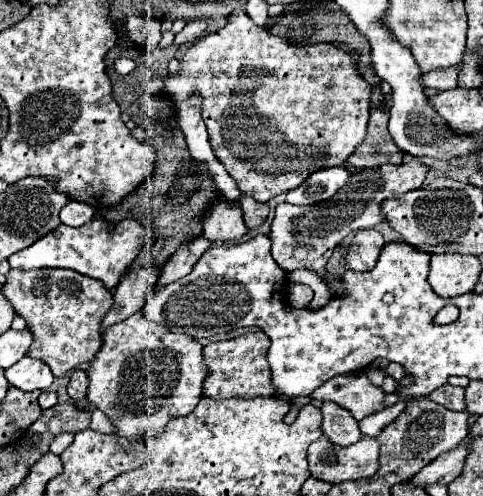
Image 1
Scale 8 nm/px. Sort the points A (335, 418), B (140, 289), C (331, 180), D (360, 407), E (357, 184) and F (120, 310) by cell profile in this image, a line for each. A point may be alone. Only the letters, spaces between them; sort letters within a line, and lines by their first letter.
A
B F
C
D
E

